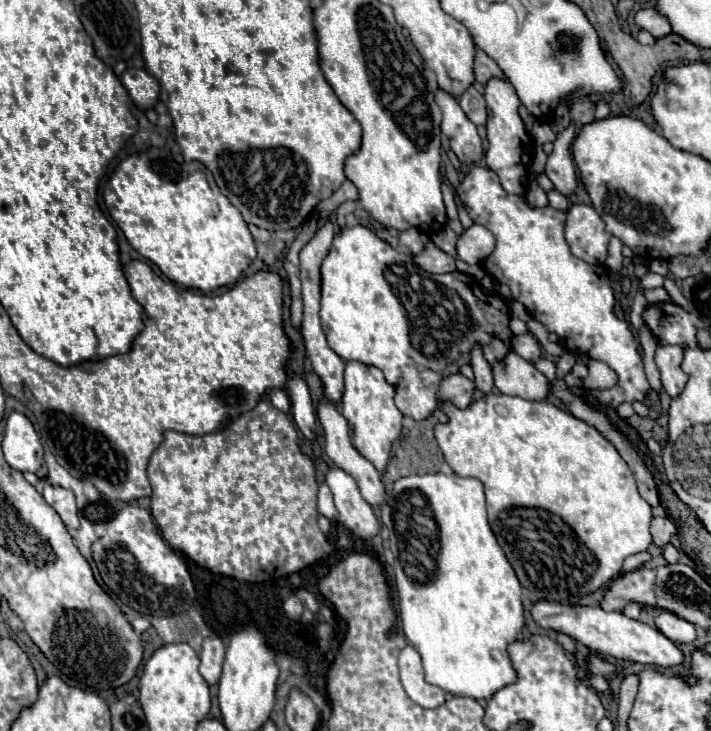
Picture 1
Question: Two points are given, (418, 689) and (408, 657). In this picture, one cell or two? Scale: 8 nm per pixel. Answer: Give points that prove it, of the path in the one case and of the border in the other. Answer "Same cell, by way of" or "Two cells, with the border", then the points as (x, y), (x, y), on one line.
Same cell, by way of (414, 668)

